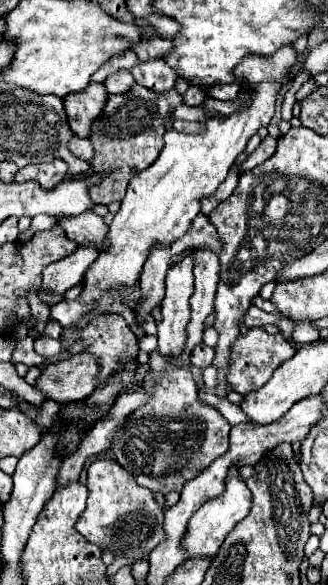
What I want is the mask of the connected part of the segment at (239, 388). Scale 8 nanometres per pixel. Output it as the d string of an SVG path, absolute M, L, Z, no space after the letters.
M252 328L252 330L246 332L246 336L238 336L236 344L232 344L230 366L226 370L228 382L240 394L248 394L252 390L258 390L258 388L262 388L270 380L270 374L284 360L292 358L292 354L296 354L296 350L290 348L290 342L284 340L282 336L270 336L264 330L260 330L260 328Z

